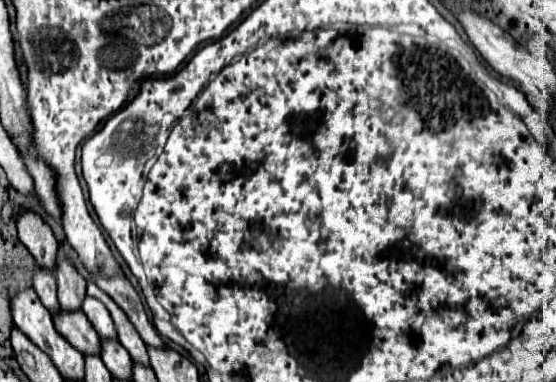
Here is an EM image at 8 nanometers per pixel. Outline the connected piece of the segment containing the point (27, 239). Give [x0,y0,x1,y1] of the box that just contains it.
[16,212,58,270]

